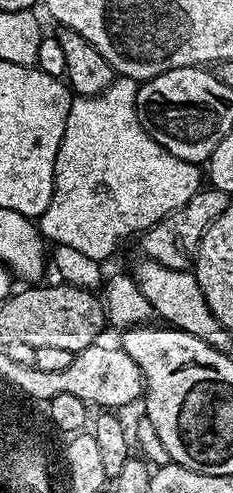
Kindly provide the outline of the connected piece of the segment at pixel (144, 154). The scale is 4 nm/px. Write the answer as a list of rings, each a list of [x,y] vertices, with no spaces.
[[[118,76],[110,88],[98,96],[71,99],[64,138],[56,154],[52,198],[48,210],[36,220],[38,231],[51,245],[70,246],[89,258],[106,262],[121,240],[128,239],[133,232],[141,234],[165,216],[171,216],[203,187],[204,172],[199,165],[176,158],[176,154],[168,154],[168,150],[144,130],[136,114],[139,87],[139,81]]]

